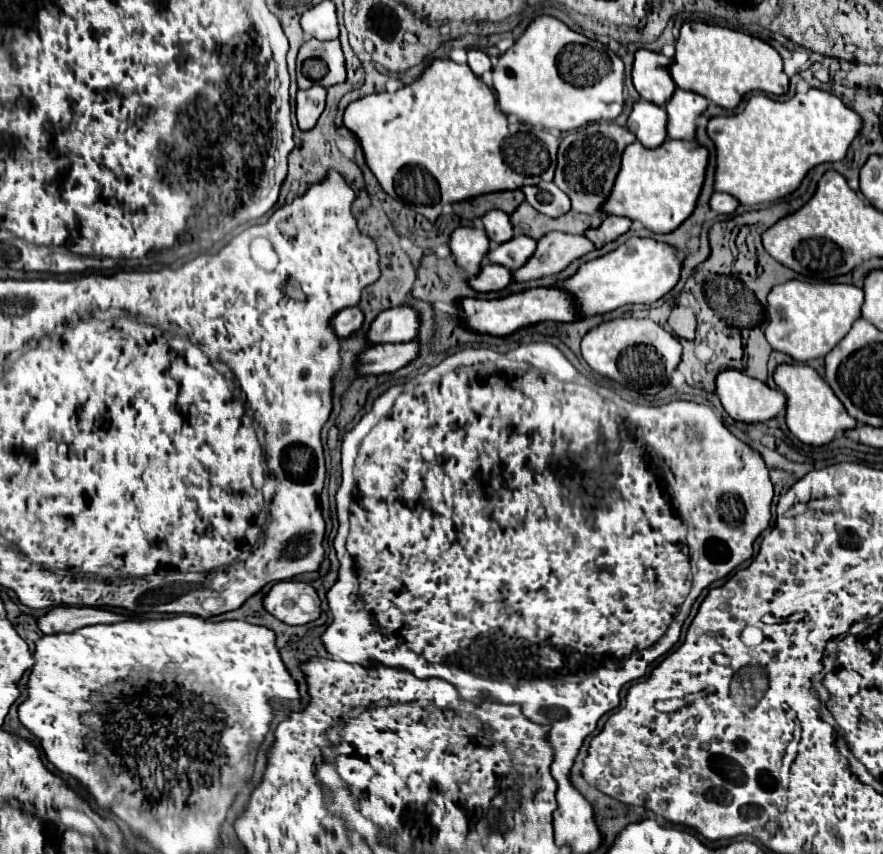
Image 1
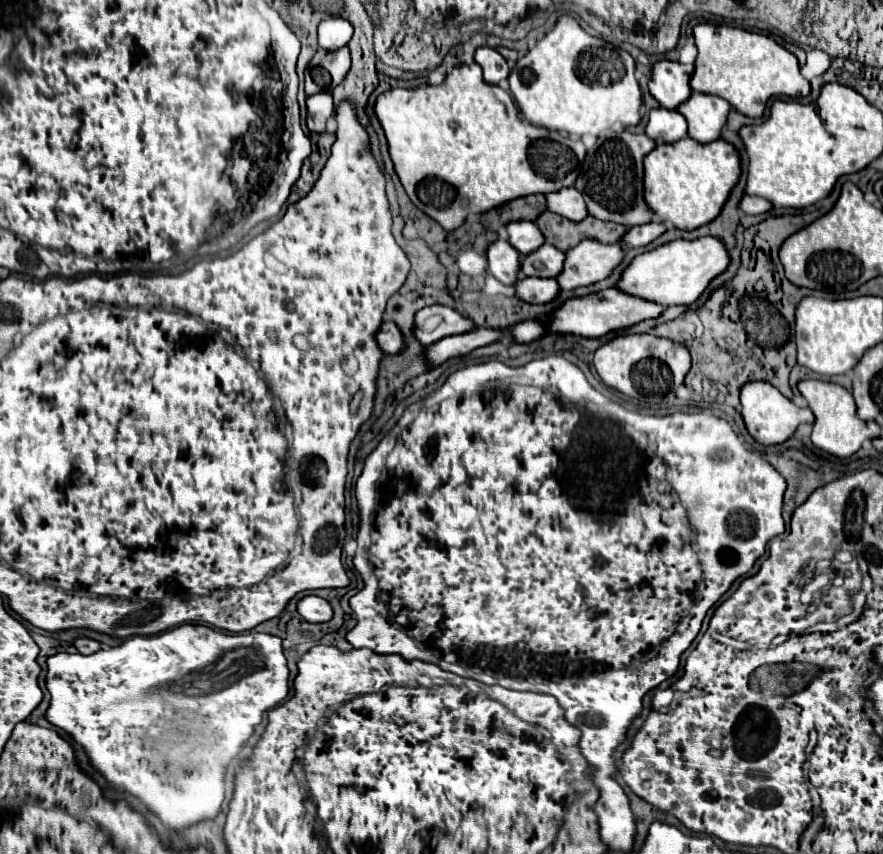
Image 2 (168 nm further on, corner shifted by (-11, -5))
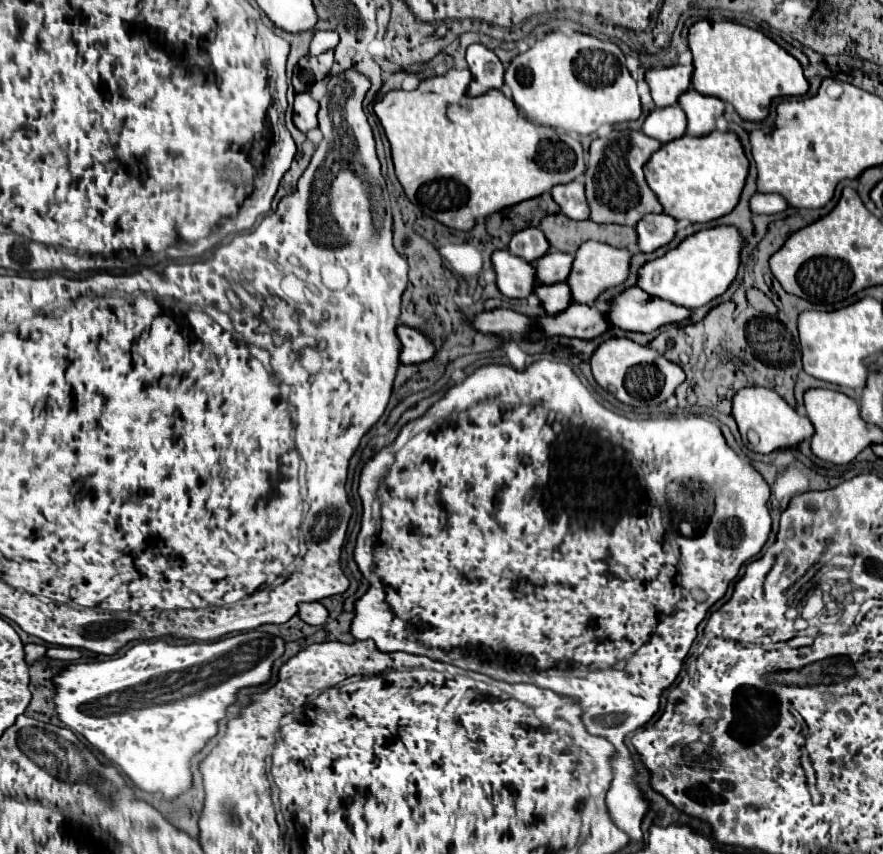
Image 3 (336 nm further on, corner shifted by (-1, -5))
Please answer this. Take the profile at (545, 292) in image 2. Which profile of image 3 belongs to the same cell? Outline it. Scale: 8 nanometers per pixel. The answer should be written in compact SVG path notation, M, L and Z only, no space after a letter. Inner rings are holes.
M555 283L555 285L539 285L535 289L537 297L541 299L545 311L549 315L557 315L561 311L565 311L571 305L571 289L567 287L567 283Z

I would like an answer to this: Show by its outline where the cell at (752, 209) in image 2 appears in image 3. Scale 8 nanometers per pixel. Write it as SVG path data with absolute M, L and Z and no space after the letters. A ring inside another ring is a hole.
M755 193L751 199L751 211L753 213L765 213L765 215L773 215L773 213L781 213L785 211L789 205L781 195L775 193Z

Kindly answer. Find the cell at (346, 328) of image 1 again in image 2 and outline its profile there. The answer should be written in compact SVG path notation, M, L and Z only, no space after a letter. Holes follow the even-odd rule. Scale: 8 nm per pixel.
M383 321L377 335L375 335L375 341L379 345L379 349L383 353L399 353L401 351L401 333L397 329L397 325L393 321Z

